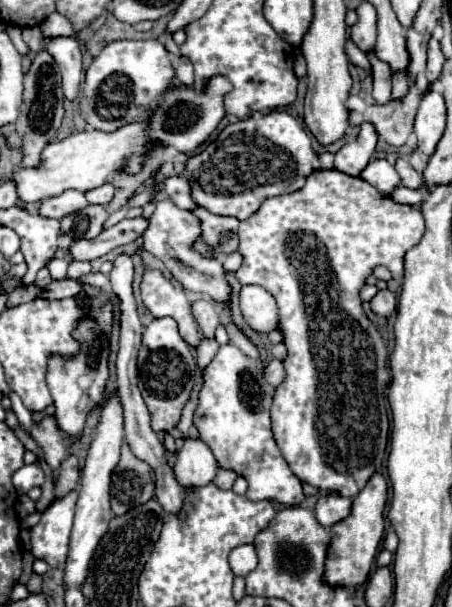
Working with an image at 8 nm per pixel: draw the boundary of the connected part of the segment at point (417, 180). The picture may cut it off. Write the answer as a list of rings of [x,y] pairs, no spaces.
[[[398,157],[396,171],[398,171],[400,179],[402,179],[403,186],[410,189],[417,189],[423,185],[423,176],[406,161],[406,157]]]

